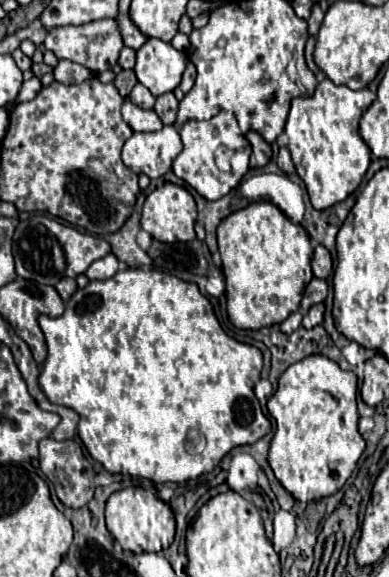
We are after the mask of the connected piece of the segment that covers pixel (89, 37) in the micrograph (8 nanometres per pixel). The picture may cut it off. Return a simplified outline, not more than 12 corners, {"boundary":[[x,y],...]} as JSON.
{"boundary":[[112,18],[52,28],[44,46],[94,72],[110,70],[122,38]]}

